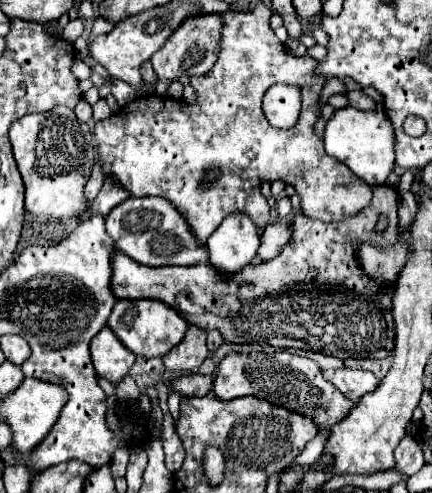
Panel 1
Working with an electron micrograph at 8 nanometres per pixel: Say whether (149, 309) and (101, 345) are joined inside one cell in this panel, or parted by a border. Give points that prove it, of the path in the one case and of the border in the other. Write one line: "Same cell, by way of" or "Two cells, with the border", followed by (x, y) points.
Two cells, with the border (107, 327), (110, 328), (114, 336), (130, 352), (135, 354), (135, 357)

